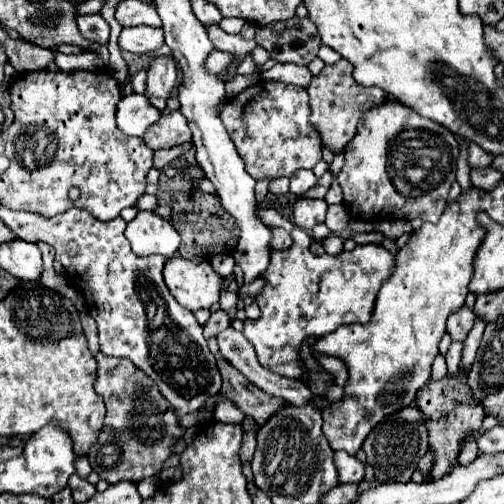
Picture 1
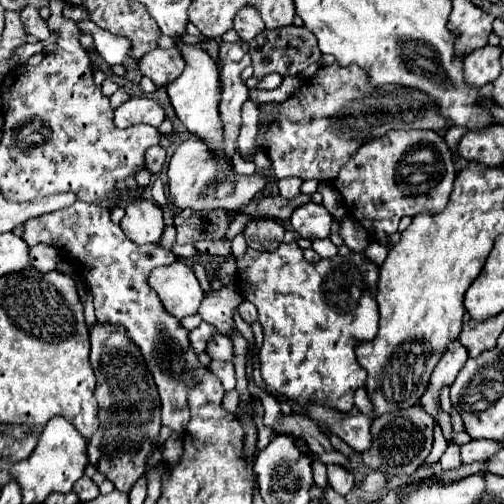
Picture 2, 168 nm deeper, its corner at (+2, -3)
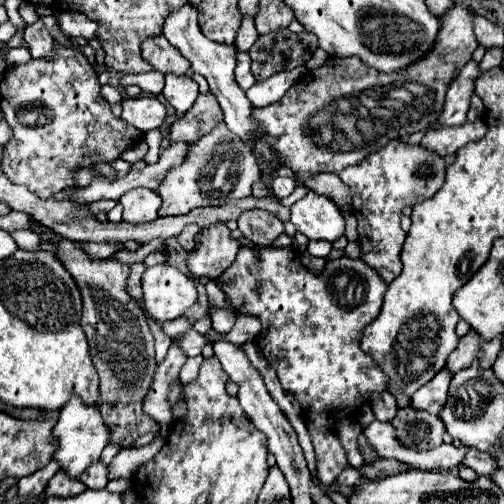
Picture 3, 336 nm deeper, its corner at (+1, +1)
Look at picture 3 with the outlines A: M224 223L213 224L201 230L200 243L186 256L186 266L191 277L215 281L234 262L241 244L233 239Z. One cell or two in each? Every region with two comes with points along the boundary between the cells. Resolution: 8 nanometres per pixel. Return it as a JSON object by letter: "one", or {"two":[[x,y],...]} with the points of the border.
{"A":"one"}

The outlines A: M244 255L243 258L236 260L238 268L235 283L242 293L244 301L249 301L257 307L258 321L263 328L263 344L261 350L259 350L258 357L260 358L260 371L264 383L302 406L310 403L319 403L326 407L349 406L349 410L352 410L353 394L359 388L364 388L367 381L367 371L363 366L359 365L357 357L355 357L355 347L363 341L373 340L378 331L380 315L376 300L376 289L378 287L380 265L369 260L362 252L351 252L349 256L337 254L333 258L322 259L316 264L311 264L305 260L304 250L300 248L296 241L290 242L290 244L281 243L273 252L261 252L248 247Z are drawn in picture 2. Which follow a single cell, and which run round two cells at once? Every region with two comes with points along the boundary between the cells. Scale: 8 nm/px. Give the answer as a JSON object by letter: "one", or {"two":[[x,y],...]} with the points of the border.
{"A":"one"}

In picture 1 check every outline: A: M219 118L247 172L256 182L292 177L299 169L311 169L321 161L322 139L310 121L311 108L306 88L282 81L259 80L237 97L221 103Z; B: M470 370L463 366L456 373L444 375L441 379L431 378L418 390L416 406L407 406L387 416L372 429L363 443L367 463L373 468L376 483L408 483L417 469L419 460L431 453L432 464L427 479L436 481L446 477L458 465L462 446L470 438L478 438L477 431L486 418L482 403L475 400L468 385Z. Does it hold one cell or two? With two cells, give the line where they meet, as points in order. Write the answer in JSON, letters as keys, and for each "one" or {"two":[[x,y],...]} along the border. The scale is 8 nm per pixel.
{"A":"one","B":{"two":[[416,405],[423,415],[430,452]]}}

